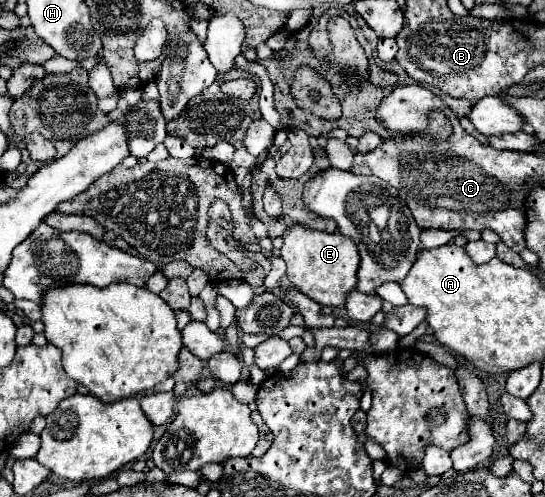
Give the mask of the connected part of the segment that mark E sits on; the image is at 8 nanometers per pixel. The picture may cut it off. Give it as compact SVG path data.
M295 224L283 232L281 258L287 262L287 278L305 296L313 298L321 306L343 306L345 296L355 288L355 274L359 268L359 254L355 242L339 232L319 232L307 226Z

